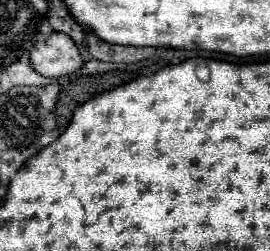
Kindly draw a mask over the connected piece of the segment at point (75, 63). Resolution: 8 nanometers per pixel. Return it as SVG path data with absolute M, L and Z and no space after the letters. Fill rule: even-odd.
M52 33L50 37L38 35L30 61L44 77L64 77L76 73L84 63L76 43L64 33Z

